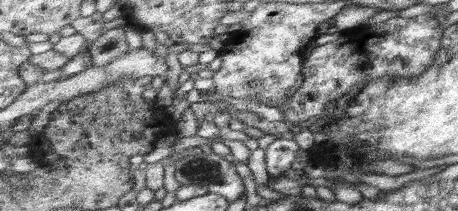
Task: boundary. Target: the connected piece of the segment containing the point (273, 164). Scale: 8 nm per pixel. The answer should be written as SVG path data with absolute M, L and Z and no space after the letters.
M285 137L276 138L265 148L266 169L270 177L283 177L291 173L291 164L297 160L299 144Z

